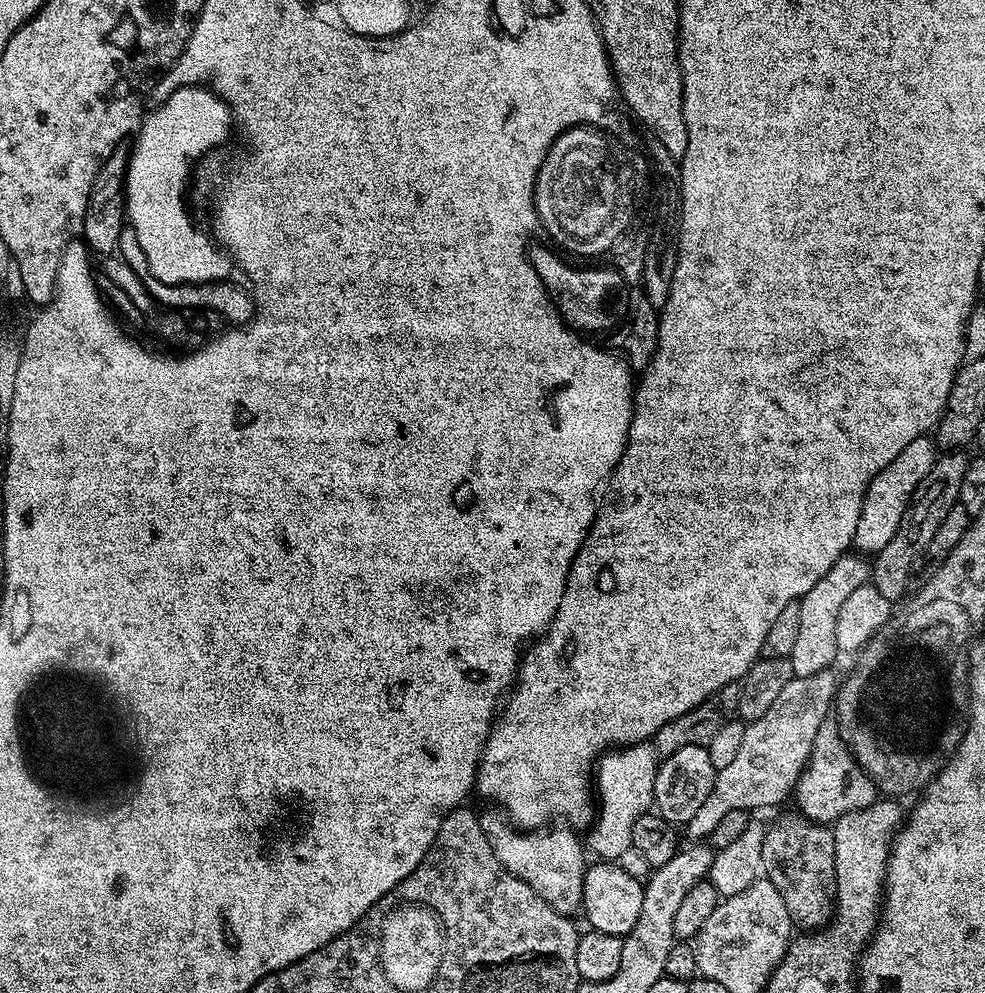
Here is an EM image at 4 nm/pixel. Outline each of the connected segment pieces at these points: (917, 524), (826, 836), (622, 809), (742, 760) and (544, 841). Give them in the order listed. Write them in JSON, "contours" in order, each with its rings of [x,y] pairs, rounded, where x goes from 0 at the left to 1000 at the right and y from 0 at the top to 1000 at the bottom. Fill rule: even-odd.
{"contours":[[[[962,453],[951,458],[944,477],[940,477],[938,484],[930,491],[922,516],[912,530],[912,538],[908,538],[908,542],[904,542],[904,547],[895,550],[895,554],[888,557],[884,565],[883,586],[902,604],[913,605],[913,600],[921,594],[922,583],[924,585],[927,583],[928,573],[932,567],[932,554],[942,551],[944,542],[948,542],[948,534],[952,534],[956,522],[960,522],[960,518],[964,518],[966,511],[973,507],[977,481],[981,477],[981,469],[984,465],[984,460],[979,458],[980,456],[975,453]]],[[[811,820],[796,822],[779,831],[774,848],[774,878],[794,900],[805,932],[812,937],[831,937],[844,927],[849,912],[847,840],[840,830],[829,830]]],[[[643,749],[612,758],[603,775],[603,794],[607,813],[600,833],[598,855],[615,868],[628,867],[636,856],[642,854],[644,828],[658,818],[664,810],[663,796],[668,759],[659,749]]],[[[842,675],[805,683],[798,695],[790,699],[786,711],[782,711],[774,723],[762,726],[756,732],[753,751],[745,767],[737,774],[728,776],[721,804],[713,808],[696,832],[699,847],[714,847],[723,839],[725,832],[741,820],[741,816],[759,818],[763,814],[784,814],[805,801],[812,778],[820,770],[826,743],[842,724],[841,712],[850,704],[851,684],[847,678]]],[[[504,816],[498,817],[488,817],[486,824],[489,836],[502,856],[502,864],[510,868],[515,878],[522,880],[530,888],[534,888],[534,892],[538,892],[538,896],[542,896],[542,900],[546,900],[546,904],[554,907],[564,918],[576,923],[580,923],[581,918],[588,919],[593,908],[593,879],[595,877],[595,869],[593,870],[595,854],[592,849],[589,851],[588,844],[579,835],[569,834],[577,832],[556,832],[551,836],[529,836],[516,825],[515,821]]]]}

